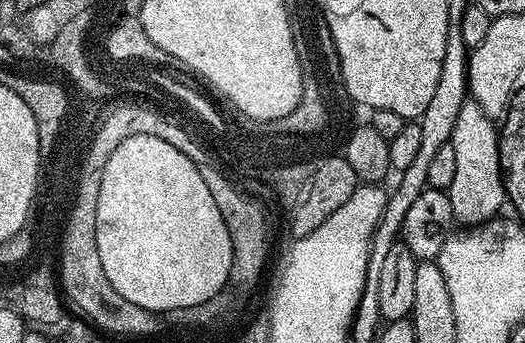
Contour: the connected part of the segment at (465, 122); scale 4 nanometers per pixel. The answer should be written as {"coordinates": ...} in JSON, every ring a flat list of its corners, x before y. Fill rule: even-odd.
{"coordinates":[[466,101,458,112,450,145,454,148,454,180,450,180,446,193,450,200,453,219,464,228,479,226,481,222,489,222,503,211,500,210,503,206,506,206,504,175,500,173,500,139,493,119,488,118,486,112,482,112,482,108,478,108,476,102]]}

